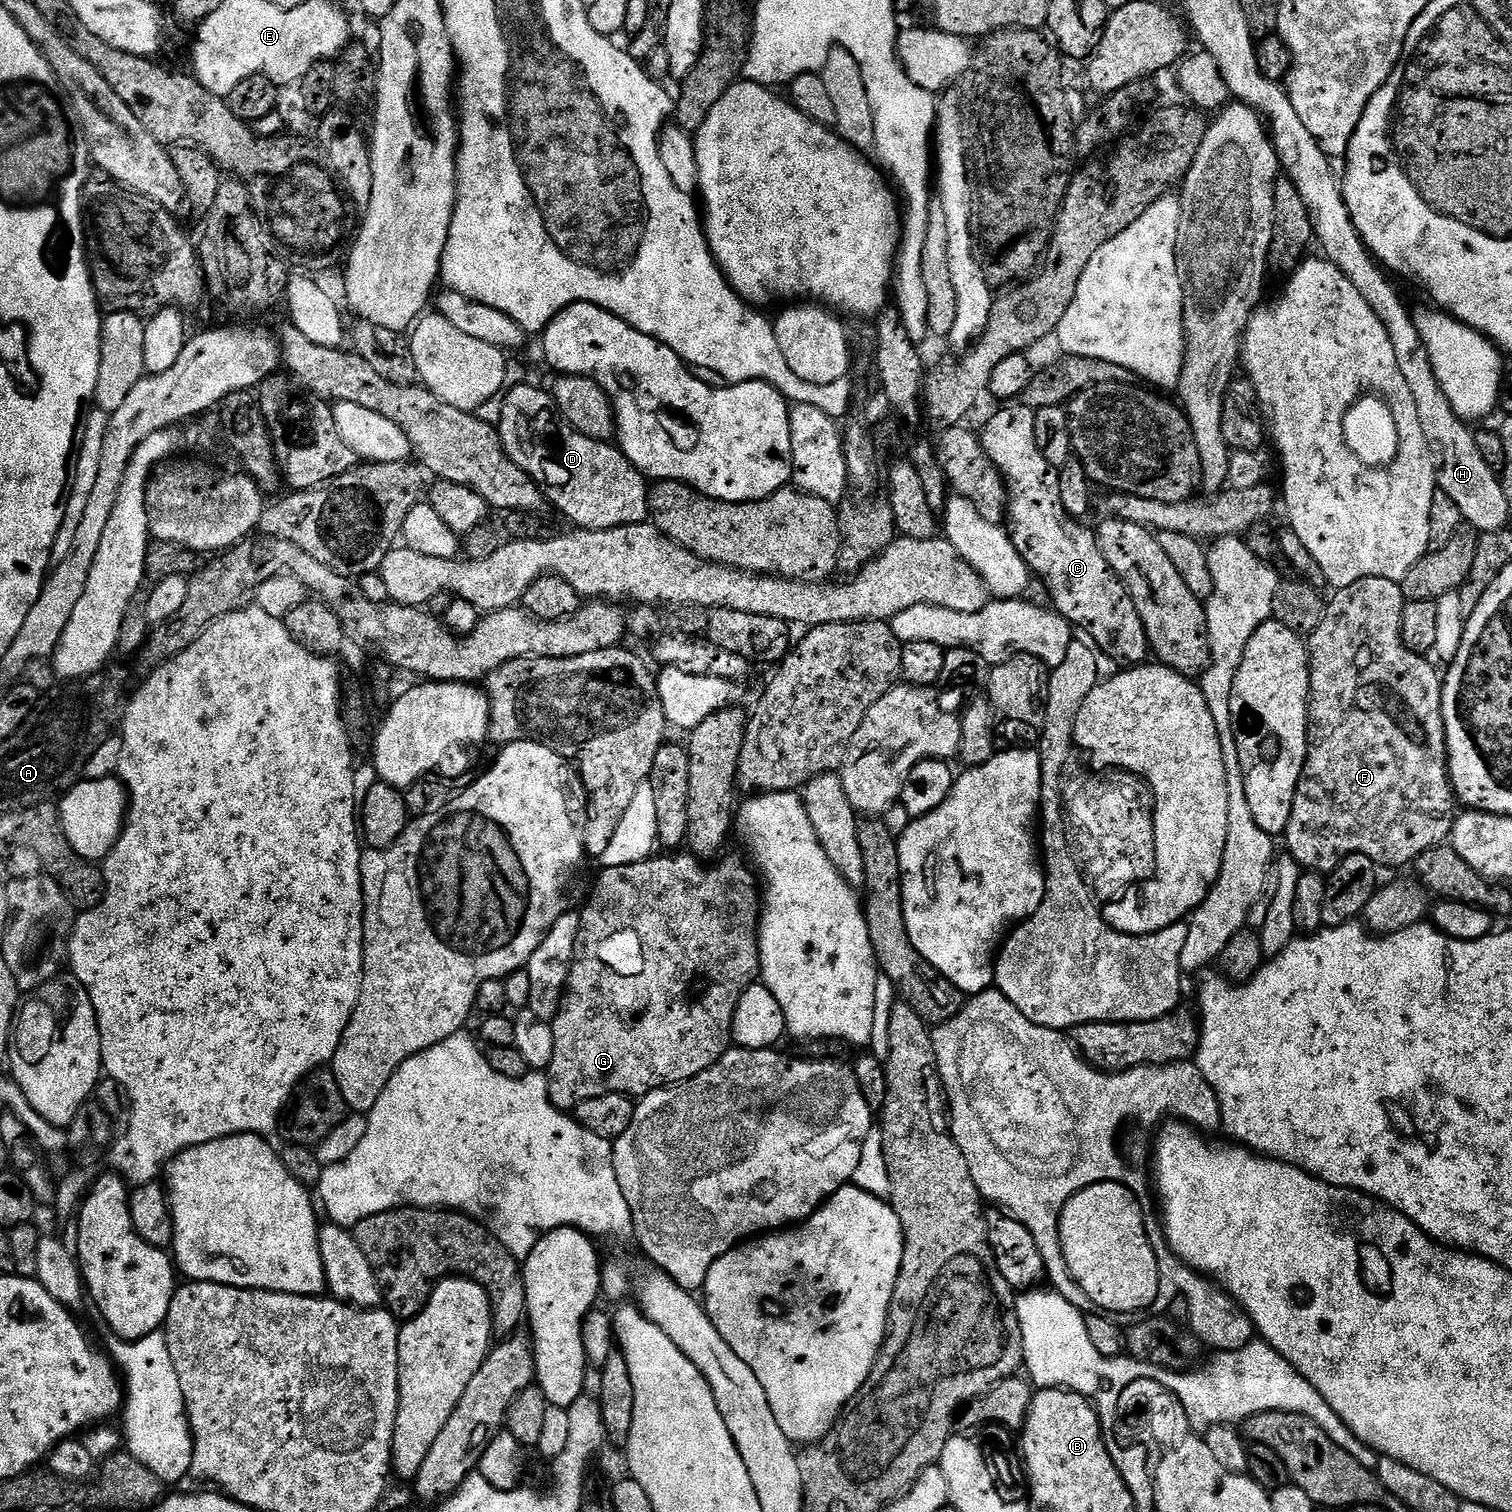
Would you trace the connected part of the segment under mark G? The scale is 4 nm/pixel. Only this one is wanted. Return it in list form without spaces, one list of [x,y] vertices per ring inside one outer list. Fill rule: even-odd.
[[[685,854],[653,855],[642,862],[630,866],[604,868],[597,878],[592,893],[588,896],[584,908],[579,909],[580,929],[576,939],[576,949],[572,959],[572,969],[568,975],[568,984],[564,987],[564,997],[556,1017],[551,1020],[554,1030],[554,1058],[546,1069],[550,1102],[561,1110],[574,1110],[586,1098],[598,1098],[602,1094],[622,1092],[625,1094],[643,1094],[656,1088],[679,1086],[685,1080],[694,1078],[723,1058],[733,1043],[732,1019],[738,1006],[738,998],[750,985],[757,983],[760,974],[760,909],[762,907],[762,888],[758,876],[736,856],[717,859],[705,863],[699,856]]]

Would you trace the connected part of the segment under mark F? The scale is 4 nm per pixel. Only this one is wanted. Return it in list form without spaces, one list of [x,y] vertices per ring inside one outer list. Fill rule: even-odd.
[[[1362,578],[1358,582],[1354,582],[1350,586],[1345,588],[1335,589],[1331,593],[1331,598],[1327,601],[1324,616],[1318,623],[1316,629],[1313,630],[1312,634],[1307,637],[1306,643],[1308,645],[1308,671],[1310,673],[1310,699],[1308,702],[1308,757],[1304,763],[1304,769],[1300,775],[1300,781],[1296,787],[1296,793],[1294,794],[1294,806],[1292,807],[1292,813],[1290,814],[1290,822],[1288,828],[1284,831],[1282,837],[1283,843],[1288,843],[1286,848],[1287,855],[1294,857],[1300,864],[1301,869],[1310,872],[1319,872],[1321,874],[1330,874],[1336,869],[1338,865],[1343,862],[1346,857],[1350,854],[1366,854],[1366,858],[1370,858],[1377,866],[1383,866],[1384,864],[1388,868],[1400,868],[1403,864],[1411,865],[1415,862],[1419,856],[1430,851],[1432,848],[1439,848],[1451,837],[1452,825],[1456,822],[1458,815],[1458,801],[1456,799],[1455,792],[1452,791],[1452,779],[1448,777],[1448,739],[1444,733],[1444,719],[1442,718],[1442,694],[1440,693],[1442,687],[1442,676],[1436,668],[1431,659],[1420,656],[1416,652],[1412,652],[1402,642],[1402,614],[1404,613],[1404,605],[1406,603],[1402,590],[1400,589],[1399,583],[1390,578]]]

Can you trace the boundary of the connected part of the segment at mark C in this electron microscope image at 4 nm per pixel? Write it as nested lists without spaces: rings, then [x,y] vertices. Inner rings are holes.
[[[1012,402],[1007,406],[1000,406],[1000,409],[985,422],[984,432],[979,433],[980,443],[984,445],[986,454],[992,459],[1008,486],[1006,520],[1007,523],[1012,523],[1010,535],[1016,541],[1018,554],[1022,554],[1029,569],[1035,575],[1037,572],[1044,579],[1049,594],[1056,596],[1055,607],[1073,629],[1080,631],[1081,628],[1085,632],[1083,635],[1101,653],[1104,651],[1110,659],[1117,660],[1120,666],[1139,666],[1150,656],[1142,618],[1138,618],[1138,610],[1124,588],[1124,583],[1117,578],[1116,573],[1106,562],[1100,543],[1096,540],[1096,532],[1083,528],[1085,525],[1079,520],[1073,520],[1062,506],[1060,473],[1050,466],[1050,462],[1046,462],[1046,458],[1042,458],[1042,450],[1038,450],[1038,442],[1034,438],[1035,417],[1036,409],[1028,408],[1022,402]]]

